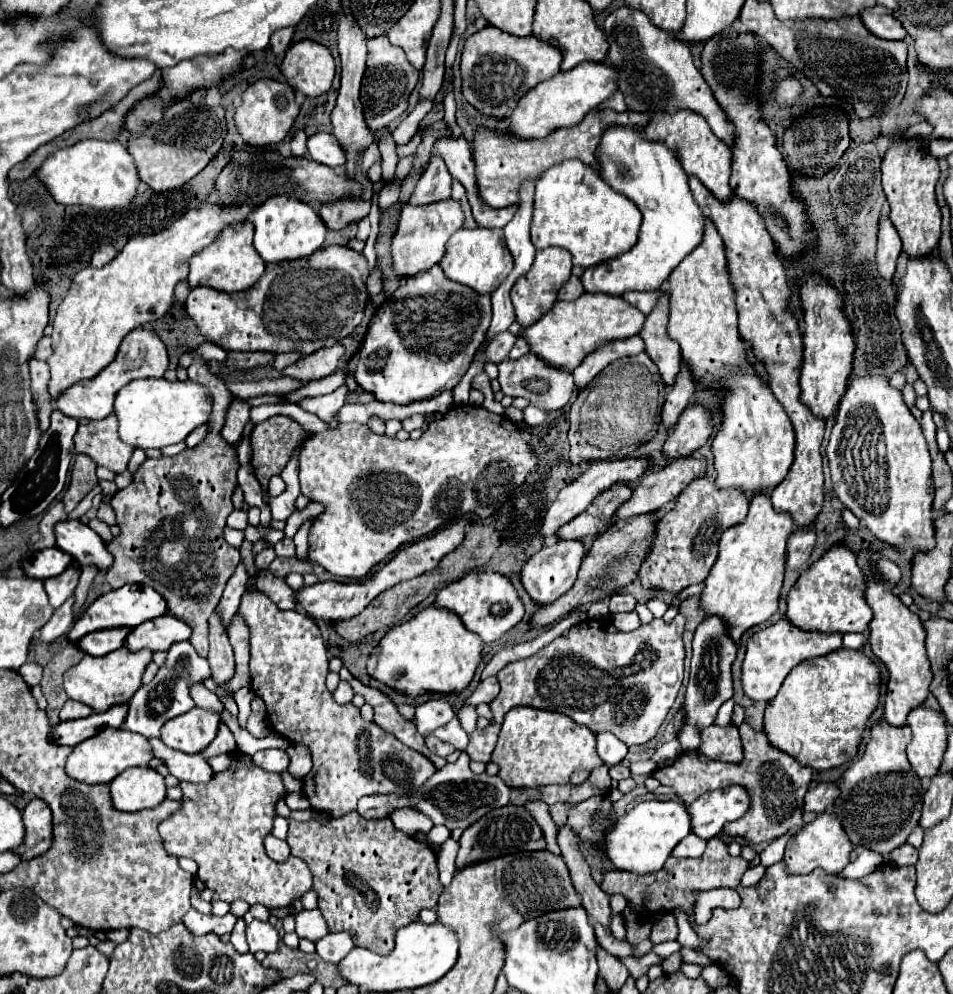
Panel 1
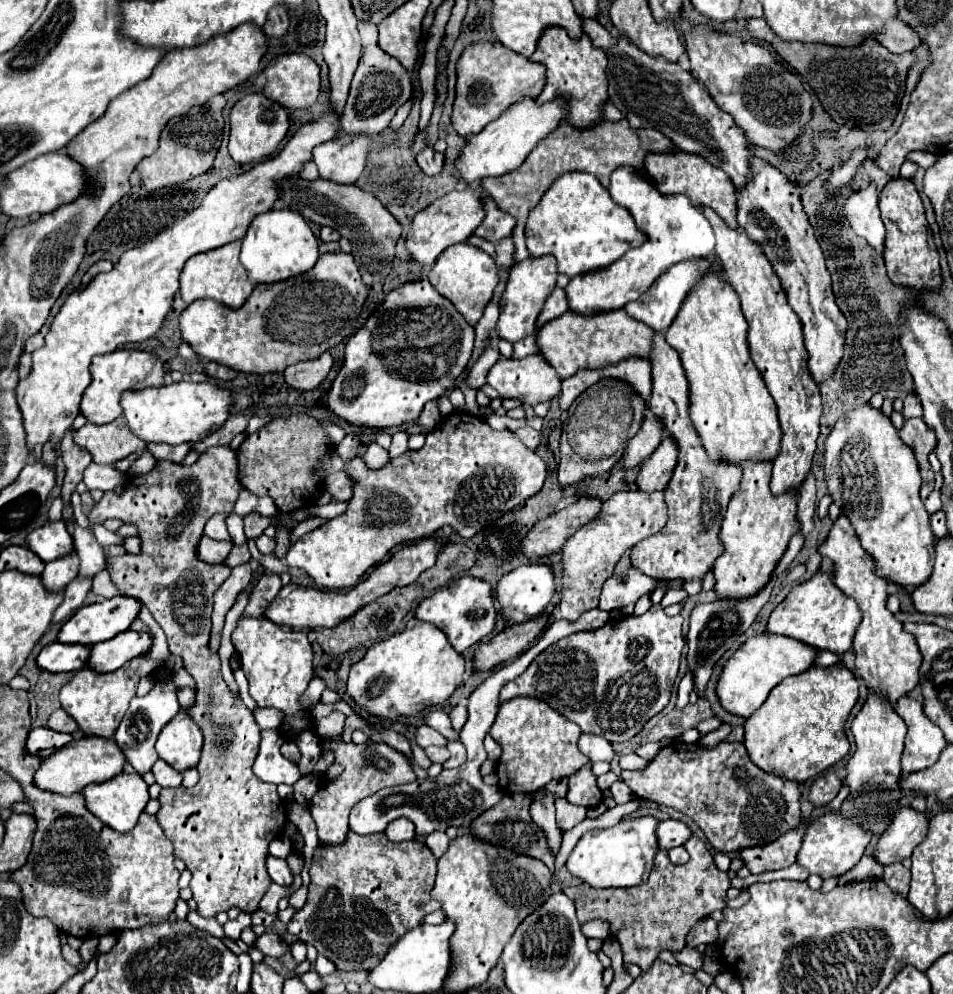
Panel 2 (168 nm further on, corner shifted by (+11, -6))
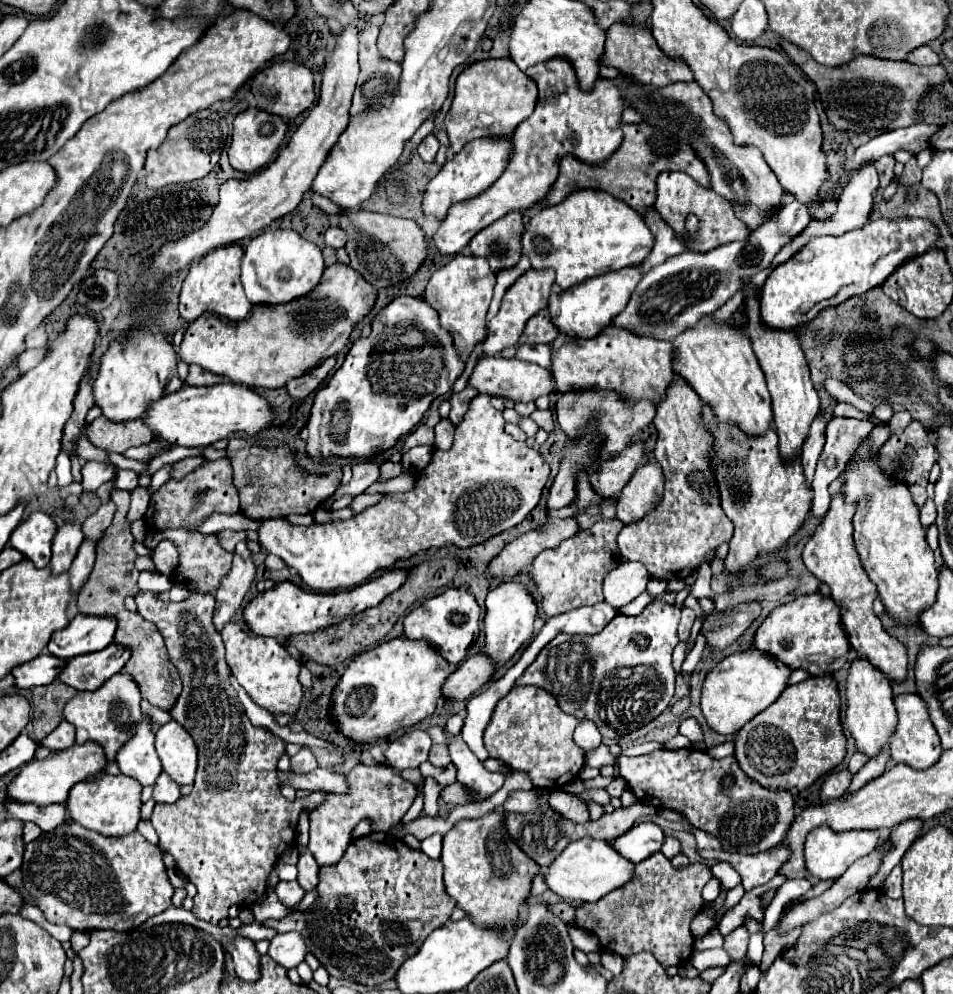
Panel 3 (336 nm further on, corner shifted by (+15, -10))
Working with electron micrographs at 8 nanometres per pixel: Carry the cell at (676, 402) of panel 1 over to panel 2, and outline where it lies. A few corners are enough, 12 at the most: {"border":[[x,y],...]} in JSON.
{"border":[[646,419],[626,443],[622,469],[644,463],[660,445],[664,425]]}

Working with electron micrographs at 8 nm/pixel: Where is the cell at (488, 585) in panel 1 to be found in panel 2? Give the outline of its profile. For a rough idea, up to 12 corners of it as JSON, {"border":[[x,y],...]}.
{"border":[[468,575],[432,593],[416,619],[458,653],[490,635],[492,587]]}

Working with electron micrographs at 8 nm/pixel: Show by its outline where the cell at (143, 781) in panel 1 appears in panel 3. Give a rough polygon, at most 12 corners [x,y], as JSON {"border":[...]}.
{"border":[[100,773],[76,783],[66,805],[106,837],[136,829],[142,785]]}

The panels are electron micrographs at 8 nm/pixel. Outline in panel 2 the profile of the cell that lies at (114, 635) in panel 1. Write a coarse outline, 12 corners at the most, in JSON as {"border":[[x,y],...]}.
{"border":[[54,641],[36,665],[48,673],[82,669],[88,649]]}

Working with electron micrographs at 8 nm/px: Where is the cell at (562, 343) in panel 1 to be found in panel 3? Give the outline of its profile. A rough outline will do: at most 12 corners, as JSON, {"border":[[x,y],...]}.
{"border":[[608,325],[550,345],[560,393],[618,391],[658,403],[672,343]]}

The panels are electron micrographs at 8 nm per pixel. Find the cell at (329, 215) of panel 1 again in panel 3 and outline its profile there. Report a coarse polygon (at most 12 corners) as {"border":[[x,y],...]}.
{"border":[[336,225],[328,227],[324,241],[328,247],[340,249],[346,233]]}

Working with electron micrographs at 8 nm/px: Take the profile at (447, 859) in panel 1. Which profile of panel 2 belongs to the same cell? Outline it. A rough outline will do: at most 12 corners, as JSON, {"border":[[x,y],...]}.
{"border":[[444,831],[430,833],[426,845],[436,857],[448,849],[448,835]]}

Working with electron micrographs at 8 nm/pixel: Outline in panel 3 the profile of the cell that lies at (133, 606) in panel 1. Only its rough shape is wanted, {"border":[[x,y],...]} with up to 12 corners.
{"border":[[76,615],[48,651],[62,659],[112,643],[114,617]]}

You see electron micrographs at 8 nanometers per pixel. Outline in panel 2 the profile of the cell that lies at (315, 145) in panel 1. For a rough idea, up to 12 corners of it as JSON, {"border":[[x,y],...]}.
{"border":[[368,135],[318,145],[324,181],[354,185],[368,167]]}

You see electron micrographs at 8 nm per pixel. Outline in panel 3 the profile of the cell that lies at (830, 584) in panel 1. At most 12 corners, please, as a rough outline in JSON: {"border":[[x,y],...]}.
{"border":[[832,597],[774,607],[756,649],[832,675],[850,643]]}

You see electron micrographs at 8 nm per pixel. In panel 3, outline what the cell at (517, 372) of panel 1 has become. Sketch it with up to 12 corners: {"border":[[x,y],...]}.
{"border":[[482,355],[468,385],[536,401],[554,391],[550,369]]}

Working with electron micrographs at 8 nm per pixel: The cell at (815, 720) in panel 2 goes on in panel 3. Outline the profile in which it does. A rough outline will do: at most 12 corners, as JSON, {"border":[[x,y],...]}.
{"border":[[832,675],[788,685],[736,733],[740,769],[802,791],[840,765]]}

